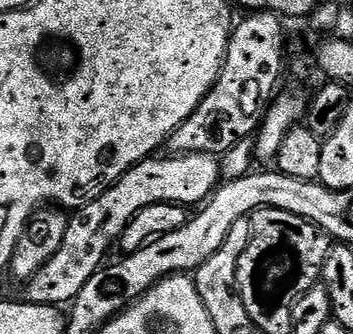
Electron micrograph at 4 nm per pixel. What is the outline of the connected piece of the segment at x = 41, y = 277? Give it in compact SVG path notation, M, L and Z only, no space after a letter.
M205 152L165 154L162 160L140 160L117 184L110 186L102 196L87 206L76 209L69 216L67 238L63 246L55 250L55 258L39 270L24 285L24 299L31 304L65 306L72 302L91 276L106 263L109 247L121 239L123 230L143 210L143 206L155 206L159 202L201 206L212 197L222 183L221 162L216 155Z

